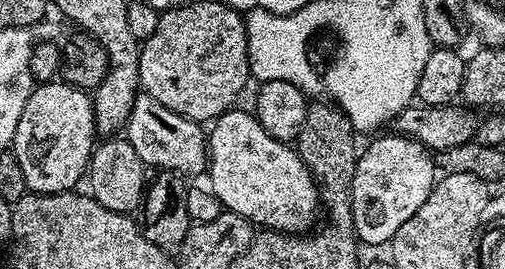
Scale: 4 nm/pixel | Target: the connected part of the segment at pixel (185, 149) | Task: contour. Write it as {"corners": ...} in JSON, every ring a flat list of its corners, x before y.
{"corners":[[140,94,134,99,124,136,136,154,140,154,143,164,154,170,176,172,183,178,191,178,197,172,205,173,208,168,208,140,198,128,201,128,199,121,184,118,168,110,168,106,160,106,160,102,151,96]]}

